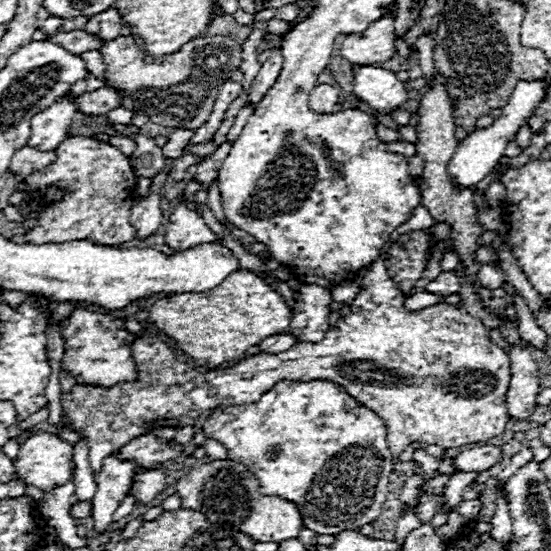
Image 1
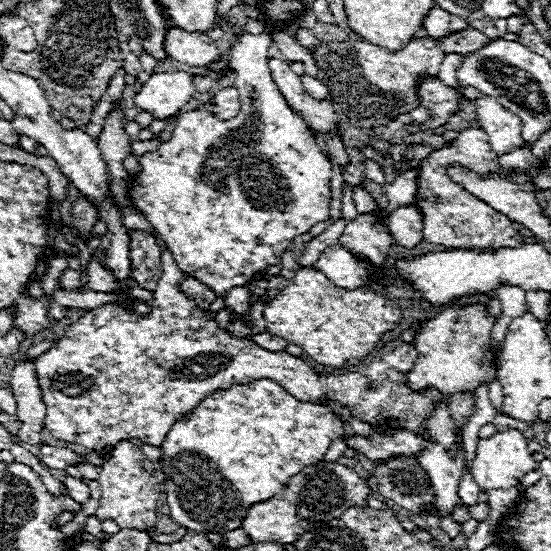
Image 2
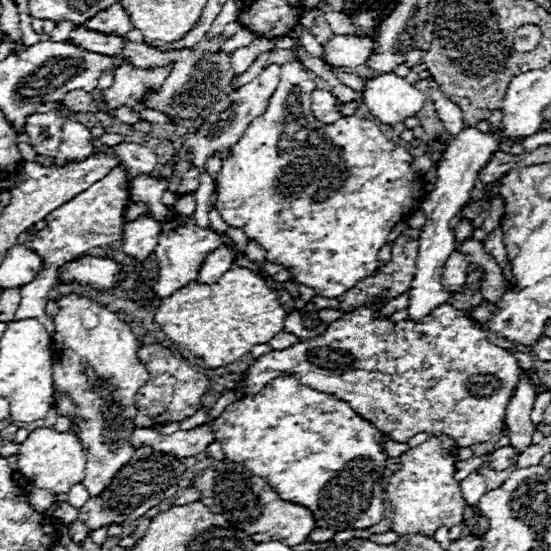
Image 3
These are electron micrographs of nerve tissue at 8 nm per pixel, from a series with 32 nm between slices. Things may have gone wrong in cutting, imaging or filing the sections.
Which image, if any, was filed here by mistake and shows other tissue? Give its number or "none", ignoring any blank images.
none

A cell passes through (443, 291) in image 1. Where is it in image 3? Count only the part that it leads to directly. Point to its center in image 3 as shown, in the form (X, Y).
(454, 277)

